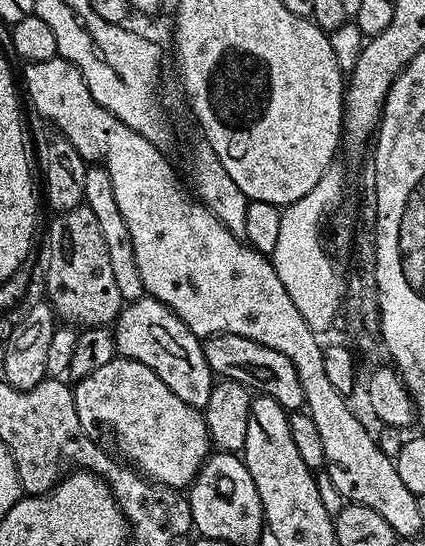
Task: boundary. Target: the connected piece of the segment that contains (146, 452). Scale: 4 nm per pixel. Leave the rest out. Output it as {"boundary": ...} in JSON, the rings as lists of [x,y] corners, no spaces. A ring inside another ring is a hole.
{"boundary":[[[124,358],[110,360],[105,366],[99,367],[99,370],[76,381],[73,401],[79,422],[92,440],[100,442],[109,450],[117,447],[142,477],[166,490],[188,489],[211,455],[211,439],[204,415],[183,402],[183,398],[171,394],[168,386],[150,368],[143,366],[143,362]]]}

